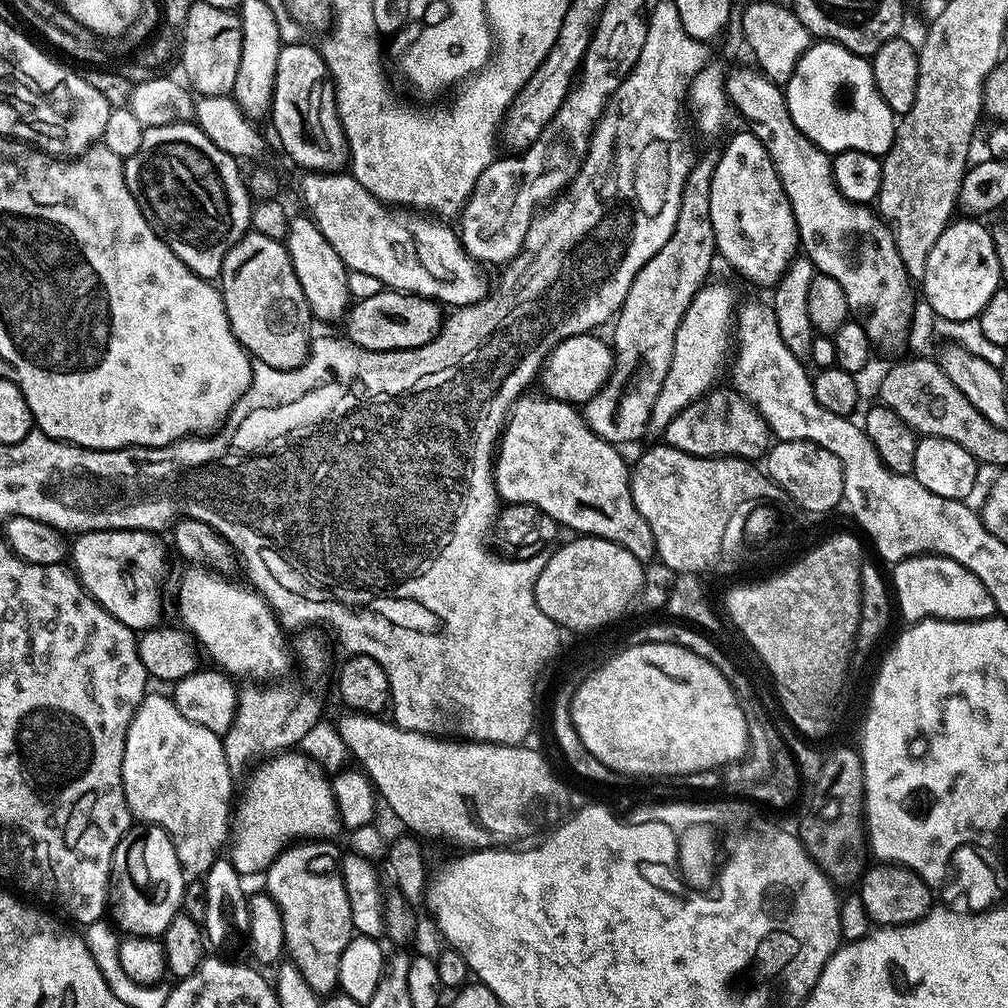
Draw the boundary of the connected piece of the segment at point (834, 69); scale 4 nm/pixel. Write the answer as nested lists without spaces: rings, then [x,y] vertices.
[[[830,40],[809,43],[802,58],[798,58],[783,93],[794,126],[798,126],[798,130],[802,130],[802,134],[806,134],[806,138],[810,138],[810,142],[817,144],[824,152],[835,154],[858,150],[882,158],[894,142],[898,120],[890,106],[886,106],[882,94],[878,94],[871,63],[865,57],[846,50],[841,44],[834,44]]]

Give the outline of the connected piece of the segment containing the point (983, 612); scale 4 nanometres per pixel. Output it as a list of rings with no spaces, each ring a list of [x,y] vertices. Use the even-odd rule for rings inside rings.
[[[921,554],[918,556],[905,556],[904,559],[893,563],[890,570],[890,588],[894,593],[894,604],[908,622],[921,620],[991,620],[997,615],[994,598],[990,598],[990,590],[966,570],[958,562],[954,562],[945,556],[935,554]]]

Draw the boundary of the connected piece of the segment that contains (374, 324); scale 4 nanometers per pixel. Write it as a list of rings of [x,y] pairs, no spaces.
[[[381,290],[370,294],[370,298],[355,301],[349,307],[346,317],[347,339],[353,344],[375,352],[397,352],[421,348],[440,333],[446,319],[440,313],[441,305],[433,299],[412,295],[406,292]]]

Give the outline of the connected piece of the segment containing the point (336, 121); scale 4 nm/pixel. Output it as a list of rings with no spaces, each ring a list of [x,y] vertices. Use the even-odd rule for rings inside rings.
[[[305,42],[284,44],[278,54],[278,74],[274,82],[270,121],[284,152],[296,164],[301,164],[308,172],[340,172],[349,163],[348,138],[340,125],[340,115],[336,109],[336,86],[328,74],[328,67],[321,51],[311,48]]]

